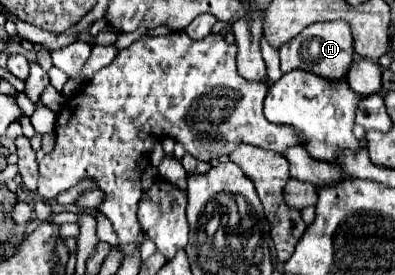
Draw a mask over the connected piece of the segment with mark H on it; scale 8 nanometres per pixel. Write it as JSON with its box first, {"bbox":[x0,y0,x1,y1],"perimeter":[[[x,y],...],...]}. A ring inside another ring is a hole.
{"bbox":[279,21,355,81],"perimeter":[[[345,21],[315,23],[307,29],[303,29],[295,39],[285,43],[279,49],[279,55],[281,55],[281,71],[283,73],[289,73],[293,69],[303,69],[303,71],[309,71],[327,81],[341,81],[343,71],[347,71],[347,63],[351,63],[351,57],[355,57],[351,29]]]}

